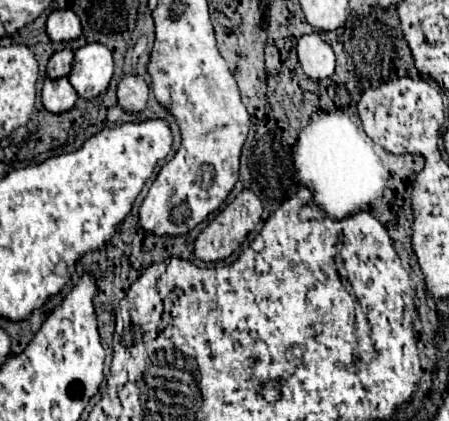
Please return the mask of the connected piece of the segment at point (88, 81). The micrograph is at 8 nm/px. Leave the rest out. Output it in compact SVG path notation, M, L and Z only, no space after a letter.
M85 44L75 52L73 70L69 74L69 82L75 92L85 98L97 98L107 90L113 76L113 56L103 44Z

